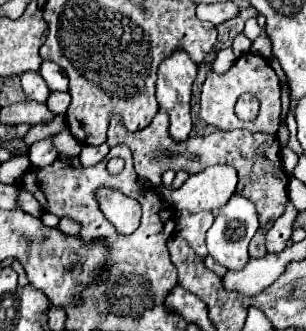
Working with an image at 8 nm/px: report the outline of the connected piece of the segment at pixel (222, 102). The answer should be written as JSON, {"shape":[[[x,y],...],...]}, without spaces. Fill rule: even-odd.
{"shape":[[[240,55],[238,61],[228,69],[224,75],[216,75],[214,71],[208,73],[202,93],[200,93],[200,117],[208,125],[214,125],[220,131],[232,129],[248,129],[252,133],[276,133],[276,125],[280,123],[280,81],[268,61],[260,55]],[[244,93],[254,93],[260,99],[260,113],[254,121],[240,121],[234,113],[236,99]]]}

